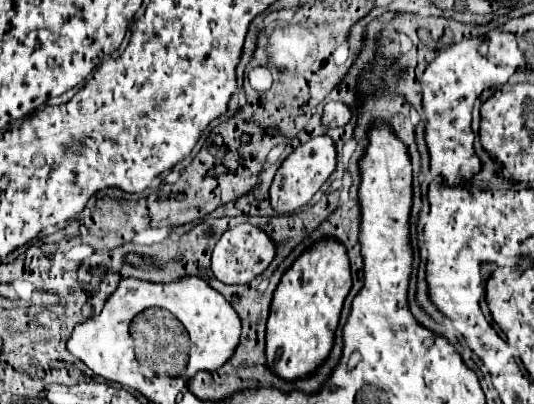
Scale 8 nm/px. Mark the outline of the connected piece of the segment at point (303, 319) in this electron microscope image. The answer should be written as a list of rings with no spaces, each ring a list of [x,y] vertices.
[[[333,239],[307,249],[283,275],[267,319],[267,367],[283,381],[305,379],[323,365],[333,349],[343,301],[351,289],[351,269],[345,247]]]

